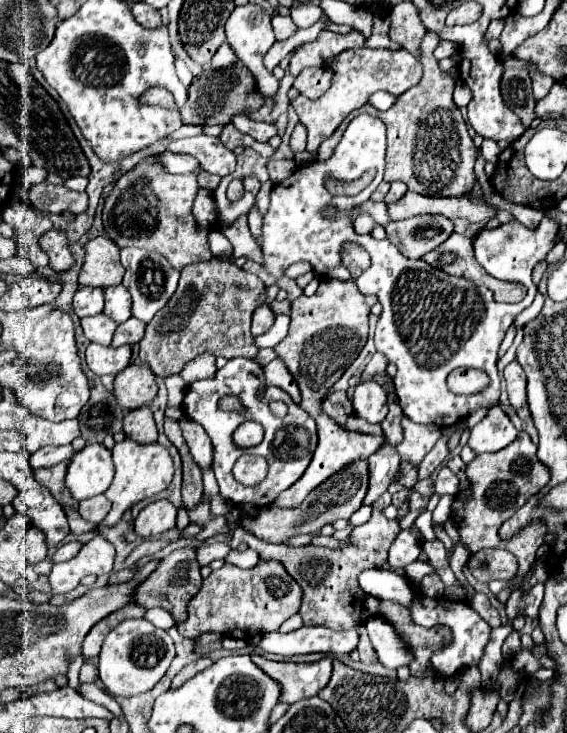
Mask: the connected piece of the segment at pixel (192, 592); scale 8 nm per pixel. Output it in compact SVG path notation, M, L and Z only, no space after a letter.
M177 549L169 557L165 557L147 579L143 579L135 587L133 601L145 609L163 607L173 615L175 623L183 623L187 619L187 603L197 595L199 589L201 589L201 573L199 573L199 563L195 559L195 551Z

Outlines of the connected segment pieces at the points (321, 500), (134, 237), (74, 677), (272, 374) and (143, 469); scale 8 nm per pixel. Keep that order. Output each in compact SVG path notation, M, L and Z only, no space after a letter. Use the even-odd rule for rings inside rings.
M357 459L355 463L349 463L329 479L325 479L319 487L315 487L305 501L295 507L295 509L281 509L275 505L263 507L257 515L245 515L235 521L237 527L243 527L251 535L267 541L267 543L285 543L285 539L291 539L295 535L303 533L313 533L319 531L323 525L337 521L337 519L349 519L365 499L369 487L369 469L367 469L367 459Z
M149 157L115 181L111 191L111 213L103 213L107 237L119 247L143 247L161 253L175 269L213 257L207 235L209 229L197 227L193 201L199 183L185 175L169 175Z
M78 655L72 658L70 661L68 672L66 674L68 678L68 685L75 690L77 690L78 686L80 685L79 672L80 672L81 666L84 663L84 660L85 659L82 655Z
M273 359L263 369L265 369L265 377L267 377L267 383L269 385L277 385L277 387L285 389L293 397L295 403L301 403L301 391L297 387L293 375L289 373L287 365L283 363L283 359Z
M123 439L121 443L115 443L113 447L113 463L115 463L115 479L111 487L105 491L105 497L113 503L113 509L109 511L105 523L113 525L121 519L121 515L139 503L141 499L153 497L161 493L163 489L169 487L173 479L173 459L169 451L159 445L159 443L149 443L149 445L139 445L133 439Z

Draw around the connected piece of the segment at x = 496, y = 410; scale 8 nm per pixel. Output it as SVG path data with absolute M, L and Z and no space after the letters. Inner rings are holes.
M495 405L487 413L487 417L471 429L471 437L469 437L467 445L477 455L495 453L495 451L507 447L509 443L513 443L515 437L517 437L515 425L509 421L505 411L499 405Z

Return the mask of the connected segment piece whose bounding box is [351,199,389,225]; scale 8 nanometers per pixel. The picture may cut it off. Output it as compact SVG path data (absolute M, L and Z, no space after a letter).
M369 199L369 201L365 201L361 207L357 207L357 209L351 211L351 219L359 217L361 213L371 215L373 221L379 223L379 225L387 225L387 223L389 223L389 215L387 215L387 205L385 205L385 203L375 203L375 201Z

